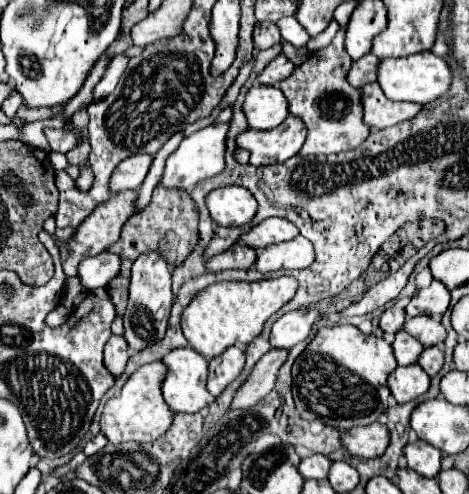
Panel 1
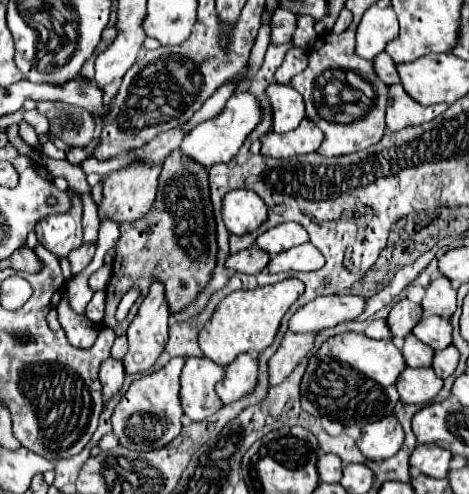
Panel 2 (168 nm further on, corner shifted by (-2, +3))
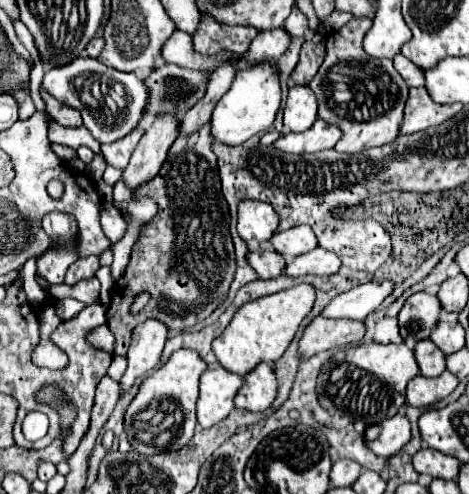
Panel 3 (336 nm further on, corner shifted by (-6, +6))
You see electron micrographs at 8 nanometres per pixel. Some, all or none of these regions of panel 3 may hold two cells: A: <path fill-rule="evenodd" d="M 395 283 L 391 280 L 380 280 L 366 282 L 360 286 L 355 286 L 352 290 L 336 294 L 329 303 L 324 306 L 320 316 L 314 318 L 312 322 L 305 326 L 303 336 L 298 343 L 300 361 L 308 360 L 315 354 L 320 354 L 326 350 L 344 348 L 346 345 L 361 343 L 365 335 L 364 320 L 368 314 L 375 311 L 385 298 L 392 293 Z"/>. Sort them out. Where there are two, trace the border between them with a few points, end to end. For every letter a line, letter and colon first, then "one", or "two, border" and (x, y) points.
A: two, border (320, 316), (341, 318), (362, 321)

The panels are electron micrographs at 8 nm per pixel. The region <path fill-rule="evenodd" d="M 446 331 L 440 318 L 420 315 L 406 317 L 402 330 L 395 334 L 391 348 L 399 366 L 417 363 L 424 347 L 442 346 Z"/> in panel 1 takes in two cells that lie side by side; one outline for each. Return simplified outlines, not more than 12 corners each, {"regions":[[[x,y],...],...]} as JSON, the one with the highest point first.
{"regions":[[[406,317],[402,330],[423,347],[442,346],[440,318]],[[396,332],[390,346],[399,366],[417,363],[423,344],[405,332]]]}

